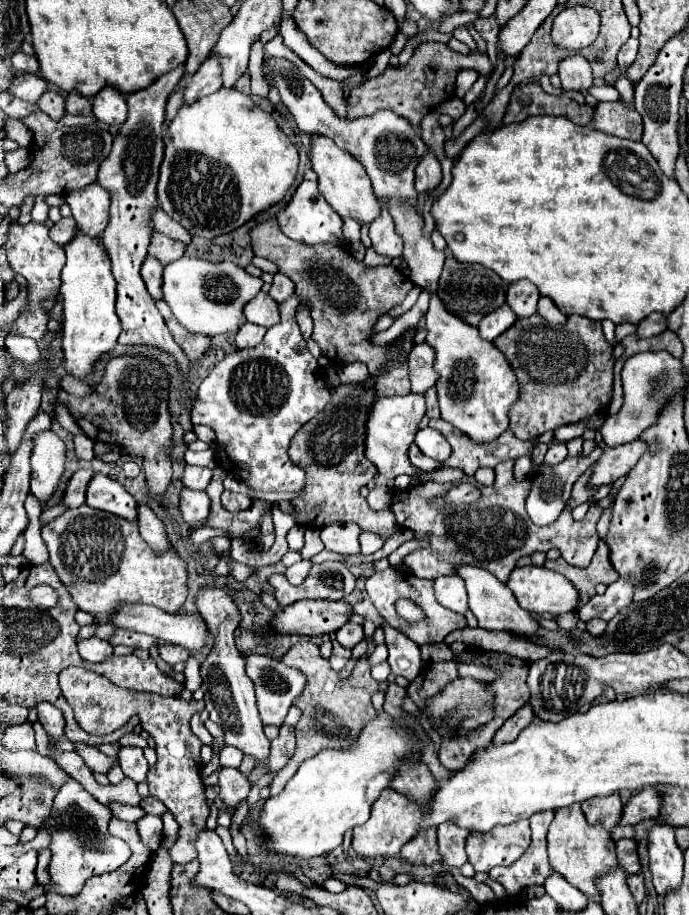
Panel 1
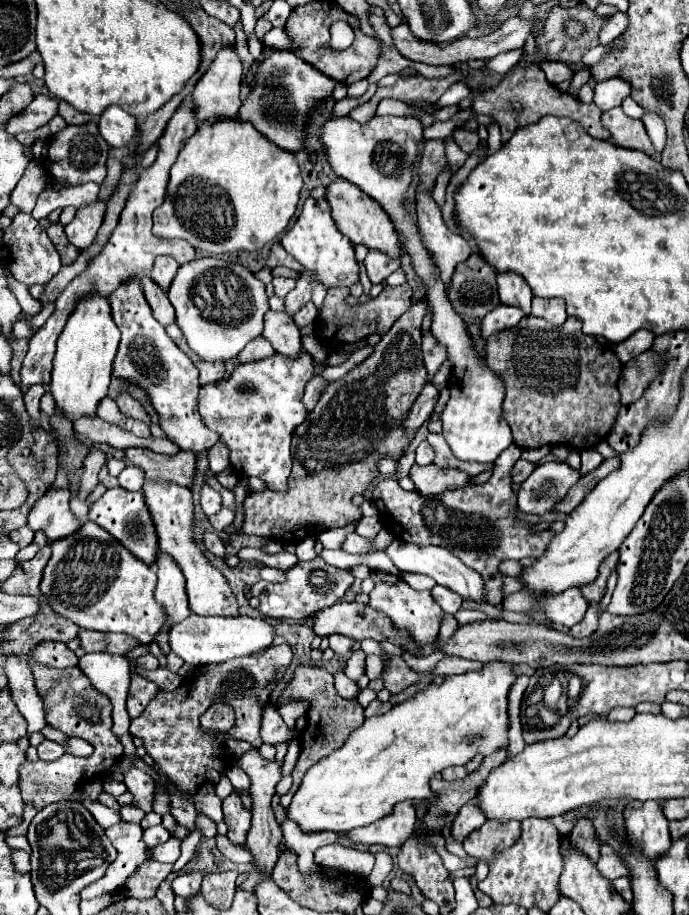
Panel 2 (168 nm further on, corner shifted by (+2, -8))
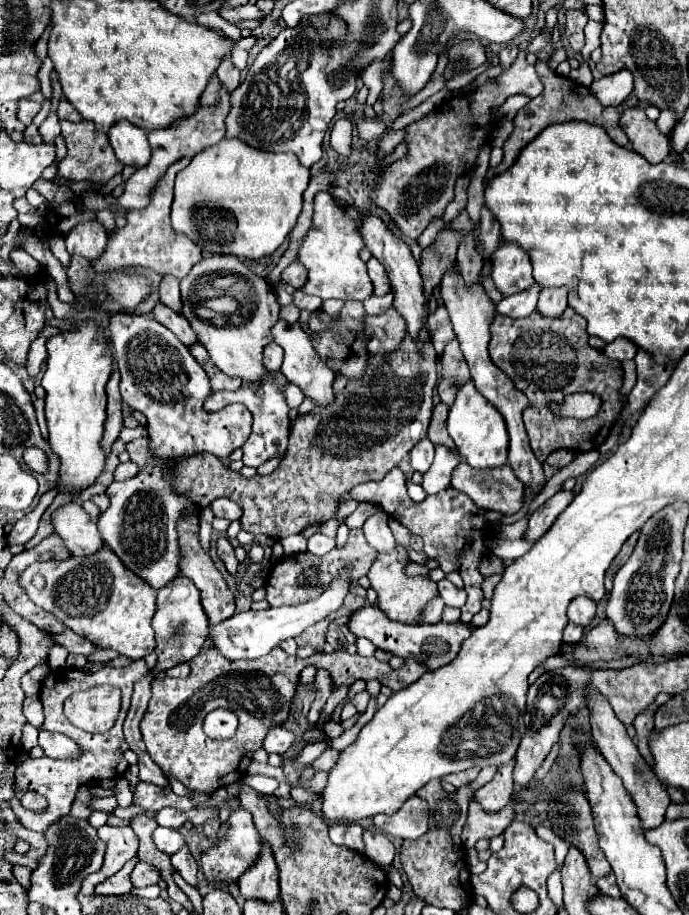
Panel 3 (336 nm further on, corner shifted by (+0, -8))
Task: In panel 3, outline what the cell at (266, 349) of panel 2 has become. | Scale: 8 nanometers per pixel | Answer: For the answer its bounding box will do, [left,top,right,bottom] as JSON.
[264,342,282,372]

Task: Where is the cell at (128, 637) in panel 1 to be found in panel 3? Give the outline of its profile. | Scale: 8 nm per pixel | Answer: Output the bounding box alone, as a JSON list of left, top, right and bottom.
[50,628,94,656]

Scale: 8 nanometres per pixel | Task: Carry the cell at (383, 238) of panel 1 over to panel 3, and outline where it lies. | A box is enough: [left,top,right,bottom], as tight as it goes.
[368,258,390,296]

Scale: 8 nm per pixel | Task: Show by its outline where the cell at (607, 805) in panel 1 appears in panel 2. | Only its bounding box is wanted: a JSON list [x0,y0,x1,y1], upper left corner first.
[570,816,602,860]

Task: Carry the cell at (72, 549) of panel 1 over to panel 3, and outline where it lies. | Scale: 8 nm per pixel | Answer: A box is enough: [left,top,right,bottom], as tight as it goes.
[18,548,156,660]

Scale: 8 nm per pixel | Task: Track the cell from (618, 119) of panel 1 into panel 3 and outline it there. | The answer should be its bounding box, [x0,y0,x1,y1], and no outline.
[620,108,670,164]

